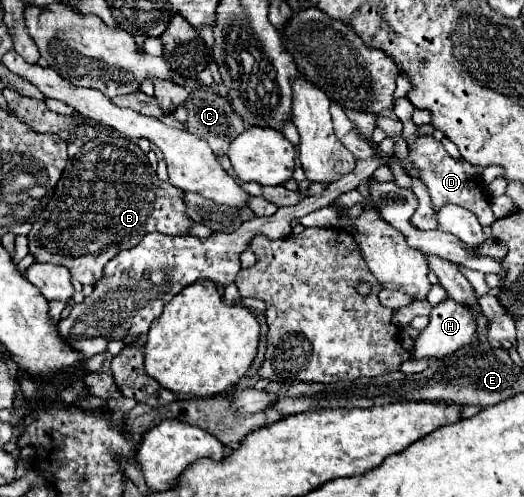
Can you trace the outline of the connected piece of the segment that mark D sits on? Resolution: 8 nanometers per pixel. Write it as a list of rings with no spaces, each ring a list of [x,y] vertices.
[[[424,135],[424,137],[418,137],[414,139],[410,145],[410,161],[404,165],[404,169],[408,167],[418,167],[420,169],[420,179],[426,183],[426,187],[430,189],[430,195],[432,195],[432,205],[434,205],[434,211],[440,209],[442,205],[446,203],[456,203],[456,205],[462,205],[466,209],[470,209],[482,227],[488,227],[496,221],[492,209],[490,209],[490,203],[488,199],[484,199],[484,191],[482,191],[482,181],[480,181],[480,175],[482,175],[482,169],[466,163],[466,161],[456,161],[448,155],[448,151],[444,149],[444,145],[440,141],[436,141],[432,135]]]

